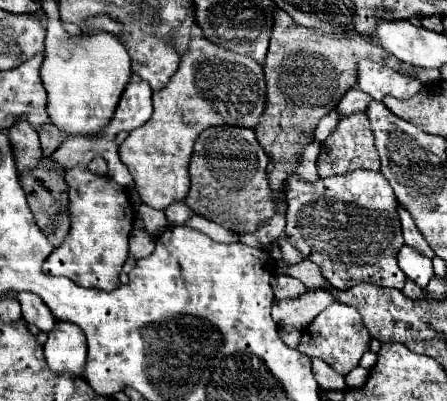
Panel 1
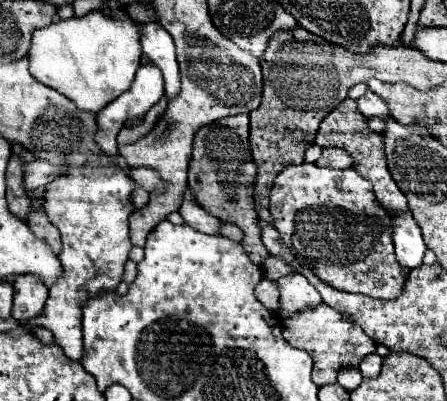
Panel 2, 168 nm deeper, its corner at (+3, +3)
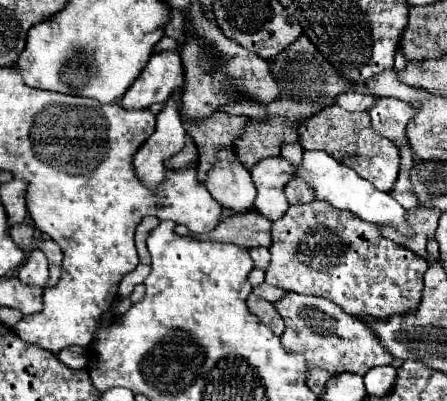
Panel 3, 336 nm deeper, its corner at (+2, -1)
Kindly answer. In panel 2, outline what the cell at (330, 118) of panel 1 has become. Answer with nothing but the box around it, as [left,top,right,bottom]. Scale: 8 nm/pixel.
[316,99,406,211]

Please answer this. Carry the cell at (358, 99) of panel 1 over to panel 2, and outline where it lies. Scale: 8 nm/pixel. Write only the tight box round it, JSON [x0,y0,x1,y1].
[358,91,390,119]

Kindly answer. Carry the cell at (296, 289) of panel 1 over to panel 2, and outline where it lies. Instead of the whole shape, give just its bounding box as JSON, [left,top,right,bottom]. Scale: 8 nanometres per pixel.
[254,279,280,317]

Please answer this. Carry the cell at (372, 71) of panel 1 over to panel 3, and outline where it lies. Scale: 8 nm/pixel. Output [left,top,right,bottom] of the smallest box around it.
[337,91,375,111]

